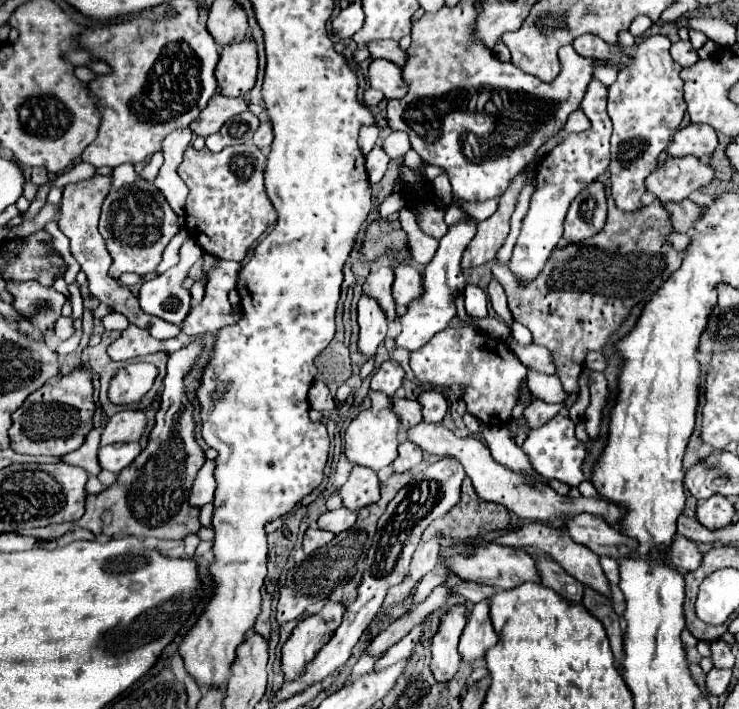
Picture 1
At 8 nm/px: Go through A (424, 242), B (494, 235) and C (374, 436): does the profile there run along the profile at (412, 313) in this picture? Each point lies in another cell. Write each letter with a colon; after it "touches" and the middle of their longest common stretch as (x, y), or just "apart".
A: touches (434, 253)
B: touches (466, 247)
C: apart

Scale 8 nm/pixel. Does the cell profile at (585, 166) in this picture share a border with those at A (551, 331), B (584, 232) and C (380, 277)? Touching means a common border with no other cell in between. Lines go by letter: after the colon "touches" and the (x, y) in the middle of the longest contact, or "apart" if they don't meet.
A: touches (531, 280)
B: touches (570, 205)
C: apart

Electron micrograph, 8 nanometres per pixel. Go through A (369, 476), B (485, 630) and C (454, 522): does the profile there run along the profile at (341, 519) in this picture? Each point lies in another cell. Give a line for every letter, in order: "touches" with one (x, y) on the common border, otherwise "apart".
A: touches (351, 509)
B: apart
C: apart

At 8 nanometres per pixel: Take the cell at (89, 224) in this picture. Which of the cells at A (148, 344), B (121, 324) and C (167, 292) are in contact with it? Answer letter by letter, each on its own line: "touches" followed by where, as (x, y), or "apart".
A: touches (151, 334)
B: touches (122, 314)
C: touches (153, 314)

